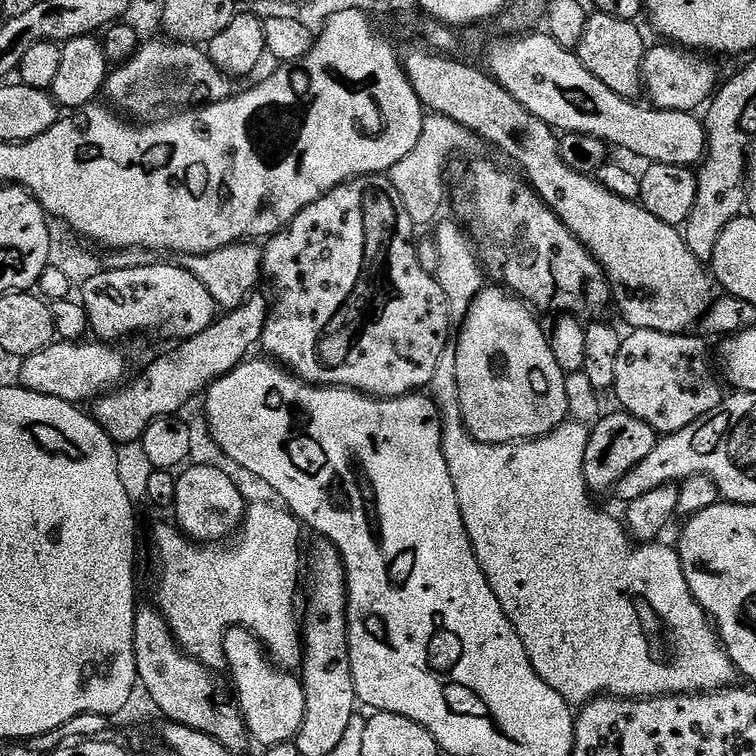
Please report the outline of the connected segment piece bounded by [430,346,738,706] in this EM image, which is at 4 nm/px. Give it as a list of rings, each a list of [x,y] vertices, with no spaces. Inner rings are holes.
[[[449,346],[442,350],[442,358],[438,358],[438,366],[434,370],[434,378],[430,385],[430,395],[440,409],[442,430],[442,450],[446,454],[446,466],[450,470],[450,478],[454,482],[454,490],[458,494],[458,506],[462,514],[462,522],[466,526],[466,534],[474,546],[474,554],[482,566],[488,579],[490,590],[494,590],[494,598],[502,602],[502,610],[506,610],[506,618],[518,630],[518,638],[522,638],[522,646],[526,646],[526,654],[534,666],[534,670],[562,698],[566,698],[573,706],[583,706],[598,696],[623,696],[625,698],[647,698],[650,696],[682,696],[689,692],[716,692],[719,688],[735,685],[738,673],[734,662],[728,657],[727,650],[720,643],[720,635],[711,620],[702,610],[702,606],[692,596],[690,586],[686,582],[686,574],[682,570],[679,551],[675,547],[667,548],[664,542],[640,542],[635,544],[628,535],[628,529],[620,524],[608,512],[592,505],[593,497],[588,490],[584,477],[584,458],[586,446],[589,445],[590,428],[587,424],[565,422],[552,432],[539,436],[537,440],[521,440],[514,444],[482,444],[473,438],[464,426],[460,413],[458,394],[458,362],[456,349]]]

